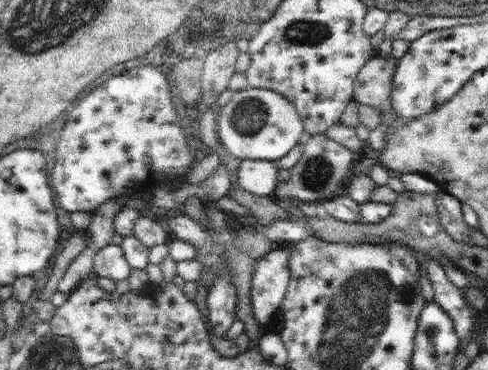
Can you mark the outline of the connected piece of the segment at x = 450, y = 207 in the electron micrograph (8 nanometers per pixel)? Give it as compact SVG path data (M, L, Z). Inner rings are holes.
M440 191L436 195L438 207L438 223L445 230L447 236L455 242L472 244L470 226L463 220L463 203L453 195Z

